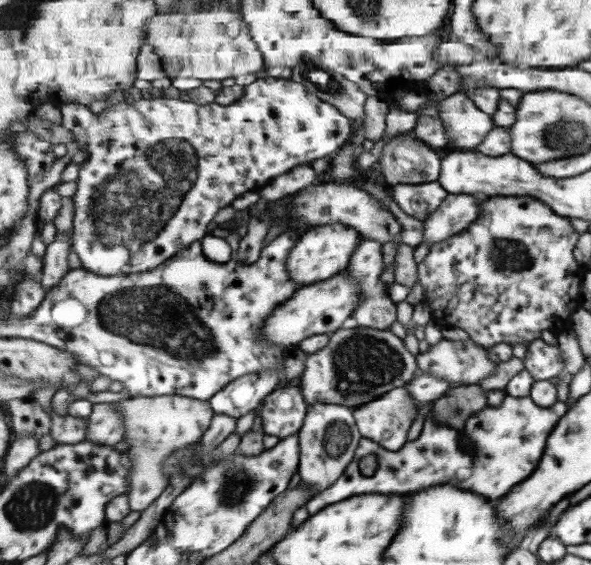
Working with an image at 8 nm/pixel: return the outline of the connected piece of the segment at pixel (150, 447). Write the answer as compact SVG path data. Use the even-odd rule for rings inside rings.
M159 395L155 397L129 397L125 401L116 404L116 411L125 419L124 440L128 442L128 450L131 453L131 463L134 464L131 472L131 489L129 489L130 509L132 512L141 513L148 509L159 496L168 488L169 478L165 474L165 461L173 457L175 453L195 446L203 435L209 430L214 418L214 410L210 401L202 401L184 397L181 395Z

